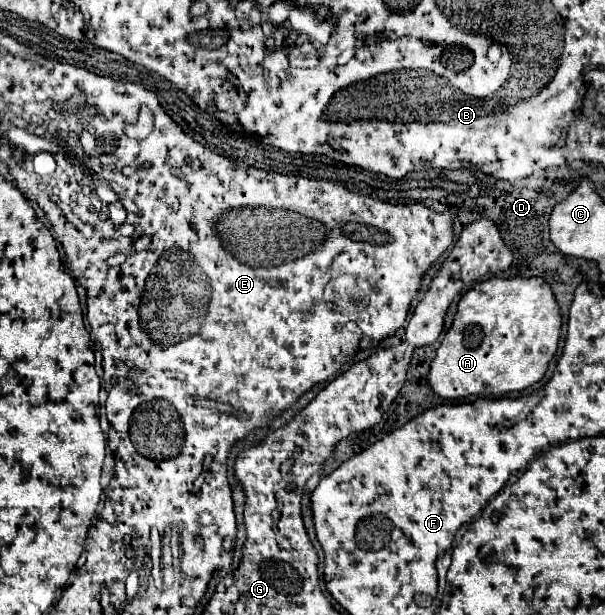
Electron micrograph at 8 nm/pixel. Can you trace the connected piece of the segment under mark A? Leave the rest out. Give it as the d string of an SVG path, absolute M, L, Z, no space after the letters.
M491 277L473 285L459 301L451 329L445 333L427 381L443 399L469 395L505 395L539 383L555 357L561 313L543 279Z

